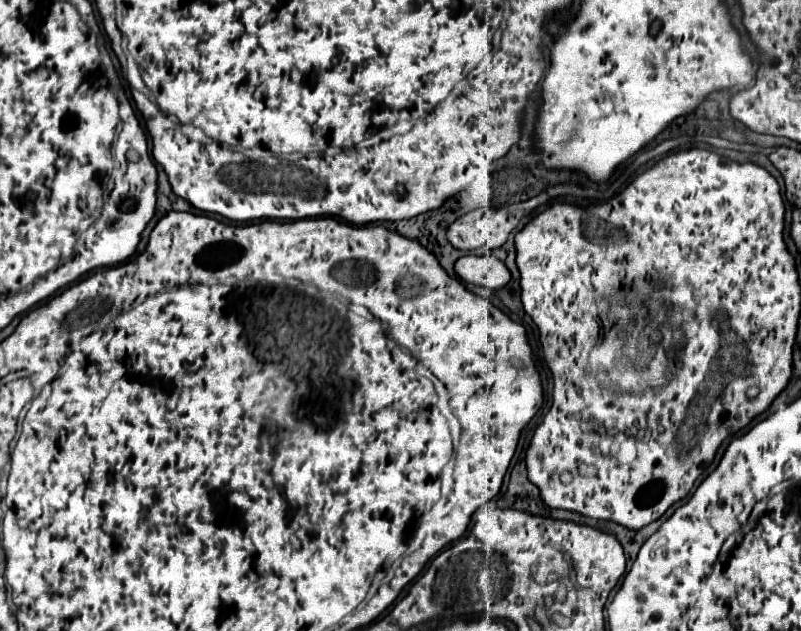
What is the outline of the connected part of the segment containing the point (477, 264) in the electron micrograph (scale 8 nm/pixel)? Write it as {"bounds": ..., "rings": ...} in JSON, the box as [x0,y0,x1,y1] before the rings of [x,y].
{"bounds":[455,255,511,291],"rings":[[[465,255],[457,259],[455,273],[467,283],[475,283],[493,291],[511,281],[511,273],[505,263],[493,255]]]}

